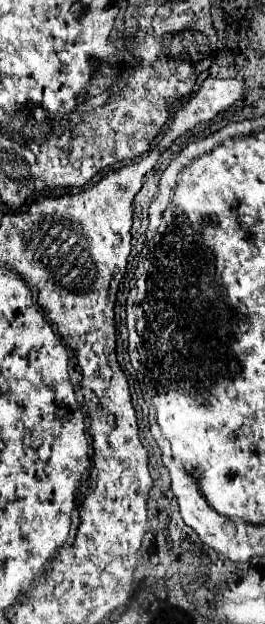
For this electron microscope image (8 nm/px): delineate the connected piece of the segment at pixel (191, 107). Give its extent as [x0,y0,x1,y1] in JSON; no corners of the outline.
[161,78,243,152]

